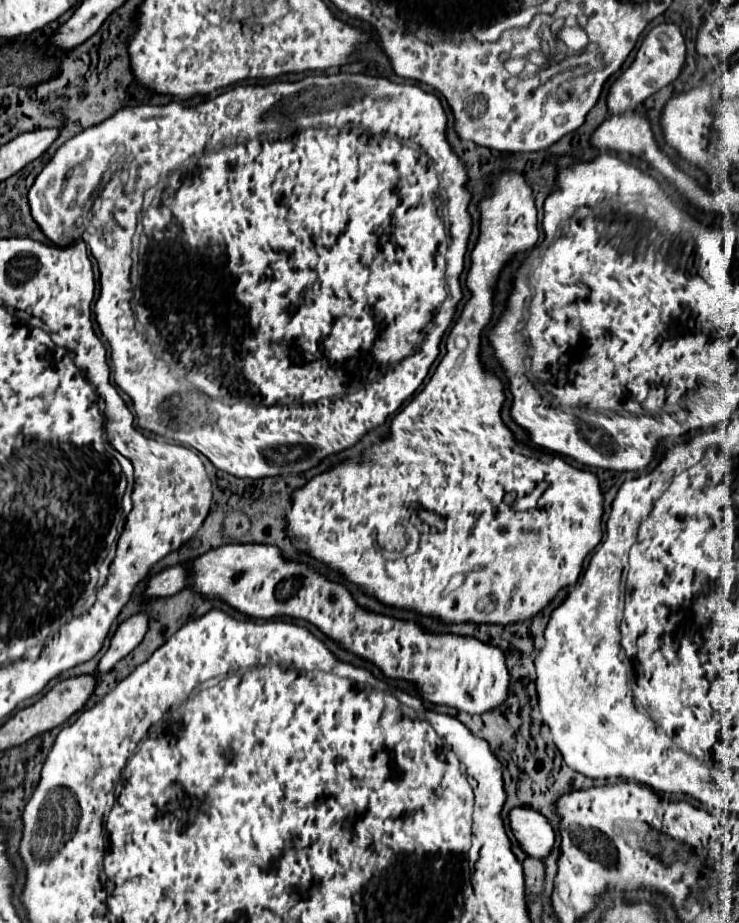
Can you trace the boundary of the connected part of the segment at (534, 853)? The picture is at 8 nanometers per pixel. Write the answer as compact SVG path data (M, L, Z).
M513 808L509 812L509 826L527 856L545 858L551 852L555 832L547 818L543 818L539 812L533 812L531 808Z

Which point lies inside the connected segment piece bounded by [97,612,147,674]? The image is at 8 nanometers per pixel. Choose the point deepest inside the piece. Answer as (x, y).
(129, 634)

